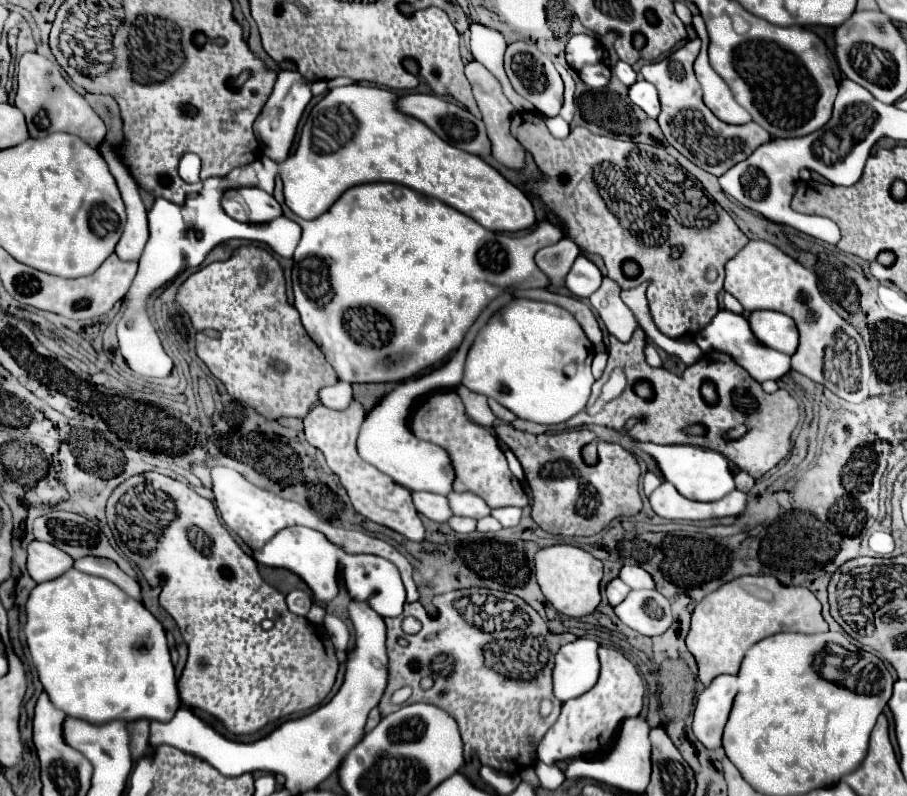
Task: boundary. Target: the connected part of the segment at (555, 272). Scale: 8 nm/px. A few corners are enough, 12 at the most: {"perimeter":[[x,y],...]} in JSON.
{"perimeter":[[564,237],[540,249],[535,262],[563,287],[581,249]]}

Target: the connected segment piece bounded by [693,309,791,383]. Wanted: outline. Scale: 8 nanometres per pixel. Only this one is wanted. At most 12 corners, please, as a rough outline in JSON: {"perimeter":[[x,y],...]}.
{"perimeter":[[721,309],[693,341],[731,355],[759,383],[791,357],[757,341],[743,315]]}

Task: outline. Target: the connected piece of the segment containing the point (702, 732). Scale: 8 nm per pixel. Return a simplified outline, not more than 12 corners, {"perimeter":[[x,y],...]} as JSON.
{"perimeter":[[719,675],[697,695],[693,733],[721,747],[737,675]]}

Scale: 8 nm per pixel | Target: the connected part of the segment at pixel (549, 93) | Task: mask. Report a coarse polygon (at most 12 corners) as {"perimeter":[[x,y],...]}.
{"perimeter":[[511,43],[513,89],[545,117],[559,115],[563,81],[535,43]]}

